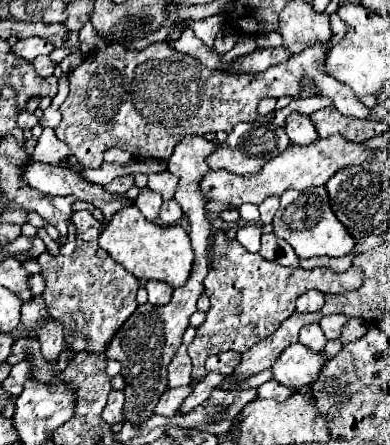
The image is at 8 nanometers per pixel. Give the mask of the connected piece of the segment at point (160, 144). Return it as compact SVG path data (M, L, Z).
M169 39L151 44L139 52L123 48L121 44L109 44L105 50L97 50L85 56L85 62L79 64L71 74L71 90L67 100L61 104L61 124L55 128L55 136L65 142L73 156L81 162L85 168L101 168L103 164L103 152L107 148L121 148L131 152L133 156L141 158L157 158L157 160L169 160L175 144L183 140L183 136L205 136L207 132L231 132L237 122L253 122L257 118L257 104L259 100L273 96L299 96L299 80L311 78L321 96L333 98L333 108L337 108L343 116L367 120L371 116L371 109L365 108L357 96L345 86L339 84L335 78L323 74L323 56L325 56L325 44L315 44L305 48L299 54L293 54L285 64L277 64L273 68L267 68L261 74L233 74L223 70L211 70L193 56L187 56L183 52L175 52L171 48Z

